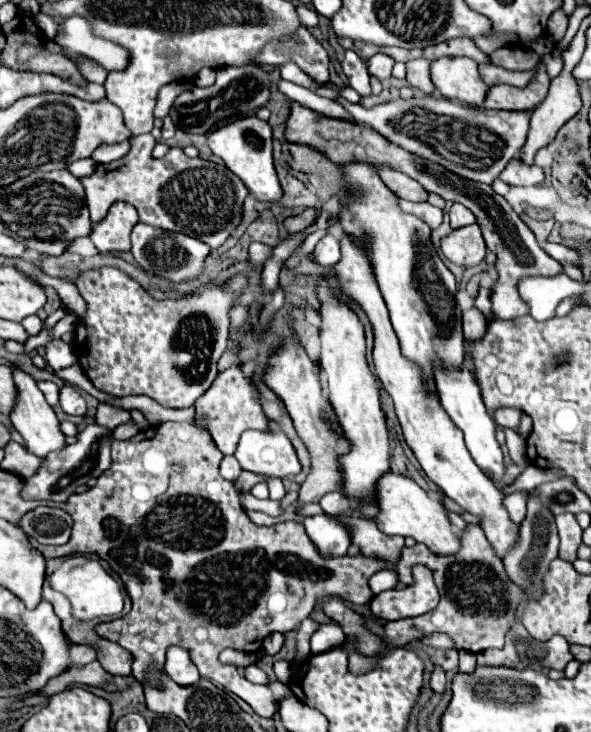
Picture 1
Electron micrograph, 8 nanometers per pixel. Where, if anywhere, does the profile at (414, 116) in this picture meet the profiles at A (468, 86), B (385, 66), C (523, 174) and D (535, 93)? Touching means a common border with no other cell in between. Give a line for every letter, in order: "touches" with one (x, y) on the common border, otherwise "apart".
A: touches (459, 101)
B: apart
C: touches (507, 164)
D: touches (506, 109)

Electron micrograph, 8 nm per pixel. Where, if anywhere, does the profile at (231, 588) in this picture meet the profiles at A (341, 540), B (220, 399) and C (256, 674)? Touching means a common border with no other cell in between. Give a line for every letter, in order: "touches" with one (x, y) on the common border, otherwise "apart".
A: touches (315, 545)
B: touches (215, 442)
C: touches (252, 681)

